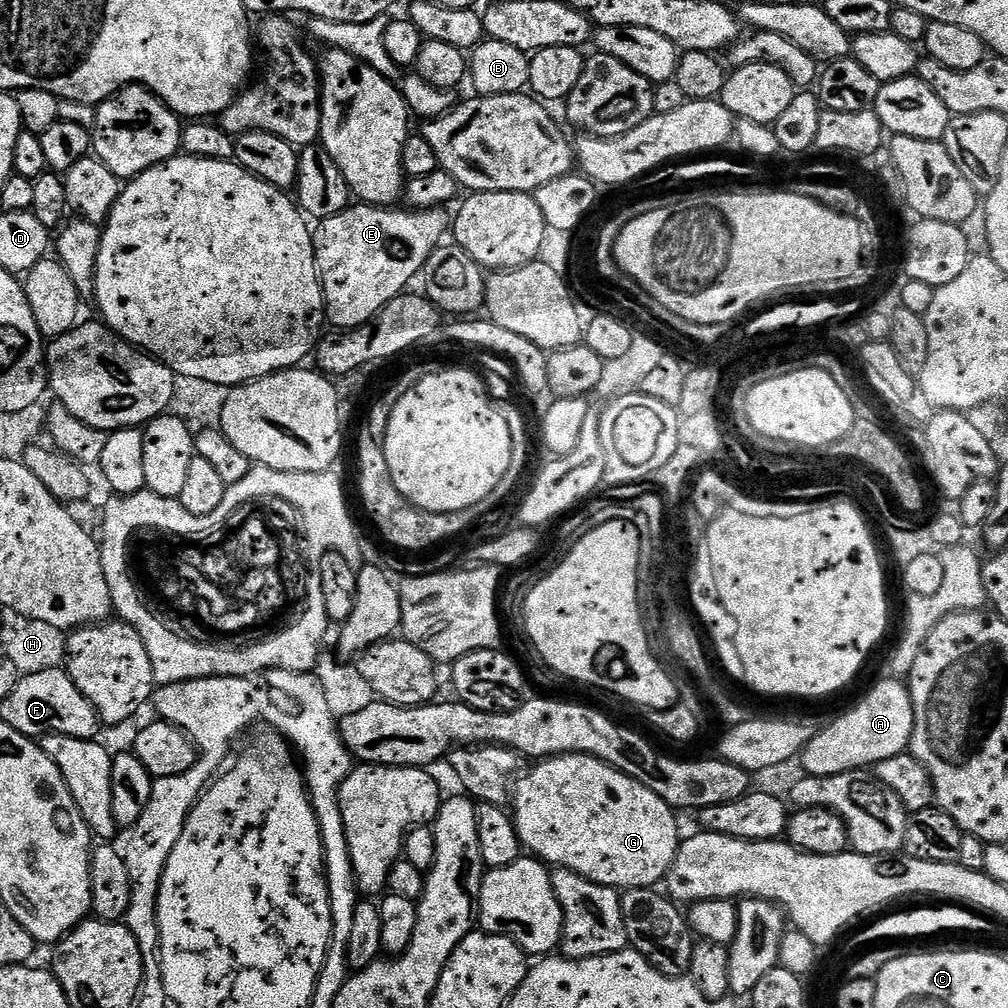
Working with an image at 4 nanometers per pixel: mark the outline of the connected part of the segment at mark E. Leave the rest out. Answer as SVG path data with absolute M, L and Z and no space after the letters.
M363 202L353 203L347 208L343 208L338 214L334 214L330 218L319 221L315 225L314 235L312 237L312 245L316 251L316 268L320 272L320 284L324 288L324 310L326 313L326 320L333 329L343 330L345 328L357 328L366 322L370 322L381 310L388 305L395 298L405 291L404 288L412 279L419 277L424 270L424 264L430 258L430 254L435 248L441 247L440 240L450 228L450 216L444 208L425 208L423 210L407 210L408 212L399 212L401 209L396 206L377 206L374 204L365 204Z

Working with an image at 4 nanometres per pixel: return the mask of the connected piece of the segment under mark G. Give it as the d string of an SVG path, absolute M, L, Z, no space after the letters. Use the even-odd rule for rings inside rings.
M573 752L568 756L550 756L533 768L536 768L533 772L525 771L515 781L510 801L518 838L525 849L533 848L537 852L533 853L545 865L569 868L590 882L617 890L650 888L667 877L680 849L682 835L676 825L677 813L665 800L658 798L654 790L622 774L604 760Z

